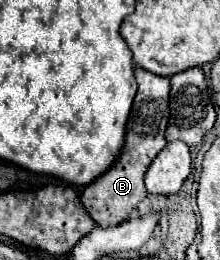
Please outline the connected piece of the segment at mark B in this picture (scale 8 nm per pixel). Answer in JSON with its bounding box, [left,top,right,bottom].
[81,66,169,226]

